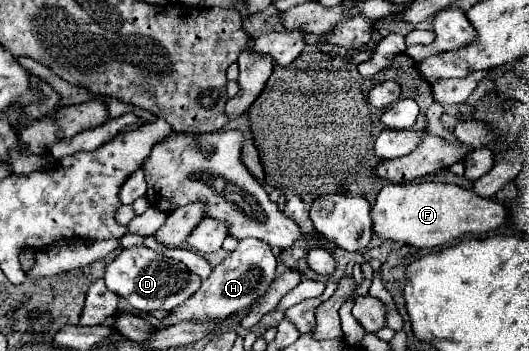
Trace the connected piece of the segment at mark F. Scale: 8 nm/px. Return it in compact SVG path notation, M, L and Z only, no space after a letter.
M388 182L372 208L374 232L384 240L404 242L416 248L436 248L468 232L490 232L508 222L508 210L494 198L482 198L474 190L434 182Z

